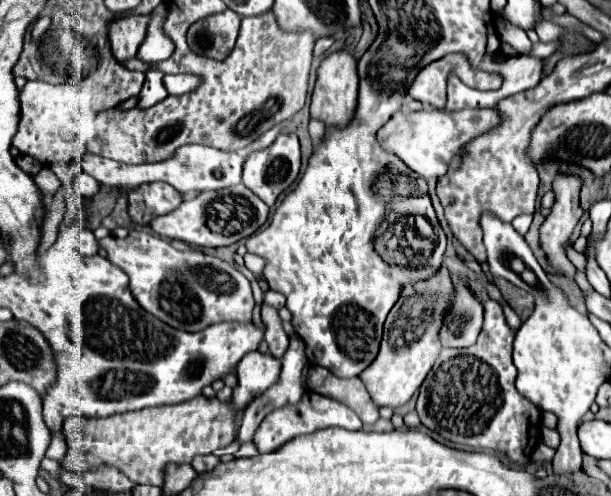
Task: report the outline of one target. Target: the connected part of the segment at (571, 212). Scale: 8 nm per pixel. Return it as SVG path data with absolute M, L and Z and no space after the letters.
M558 173L552 181L552 191L554 205L540 227L542 249L554 269L562 271L568 277L574 277L576 267L568 261L564 243L570 243L570 235L584 213L578 203L578 175Z

